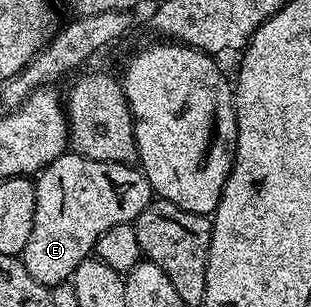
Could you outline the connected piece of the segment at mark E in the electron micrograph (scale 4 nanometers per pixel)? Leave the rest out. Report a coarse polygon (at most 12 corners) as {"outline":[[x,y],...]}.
{"outline":[[63,152],[34,180],[20,262],[67,283],[149,206],[129,164]]}

